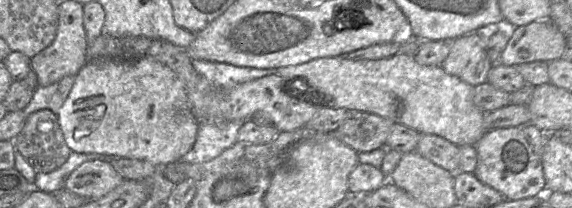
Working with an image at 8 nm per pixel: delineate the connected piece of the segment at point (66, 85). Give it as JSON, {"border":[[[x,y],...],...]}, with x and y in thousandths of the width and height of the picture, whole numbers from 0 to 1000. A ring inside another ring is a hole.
{"border":[[[121,361],[86,413],[66,413],[51,500],[40,524],[44,553],[51,558],[73,524],[86,524],[101,553],[128,418],[129,389],[131,365]]]}

